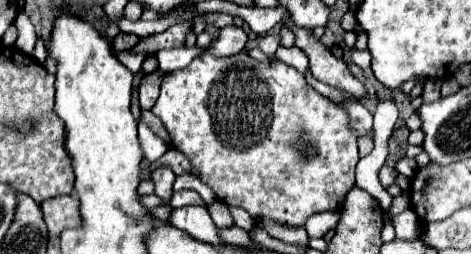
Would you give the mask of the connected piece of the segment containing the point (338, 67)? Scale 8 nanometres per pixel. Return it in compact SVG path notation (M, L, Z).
M283 18L283 24L293 28L295 36L297 36L295 46L299 46L307 54L309 68L317 80L327 82L329 86L335 86L335 88L355 96L357 100L363 100L367 96L365 86L351 74L347 64L341 58L335 58L327 48L323 48L323 44L319 40L315 40L311 36L311 32L297 28L291 18Z

